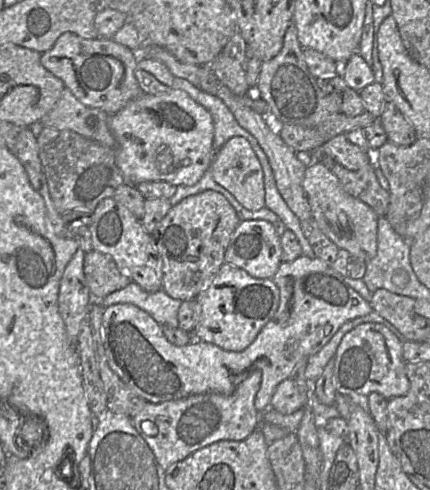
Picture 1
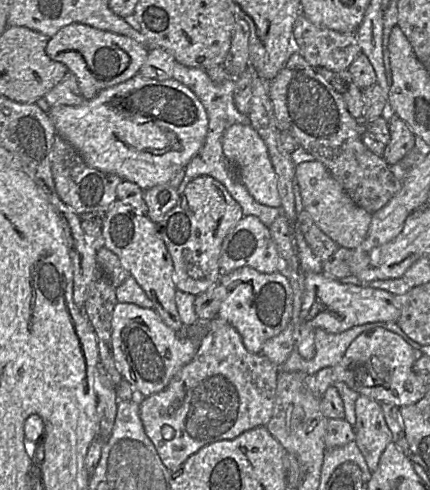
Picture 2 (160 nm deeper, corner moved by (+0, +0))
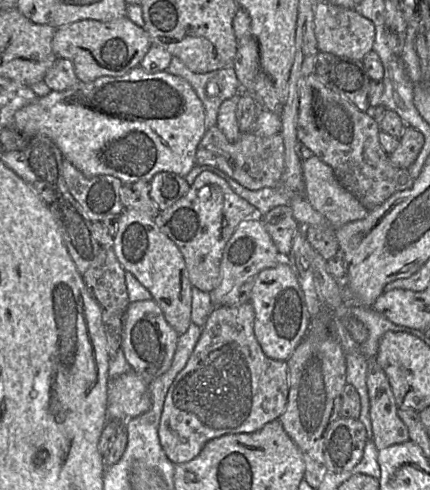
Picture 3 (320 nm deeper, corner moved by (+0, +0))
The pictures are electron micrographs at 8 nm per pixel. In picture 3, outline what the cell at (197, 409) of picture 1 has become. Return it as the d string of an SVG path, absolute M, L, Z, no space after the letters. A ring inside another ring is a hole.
M250 302L212 309L184 368L165 397L158 436L174 464L194 459L205 444L227 434L252 433L278 419L289 392L287 361L267 357L254 334L255 313Z

